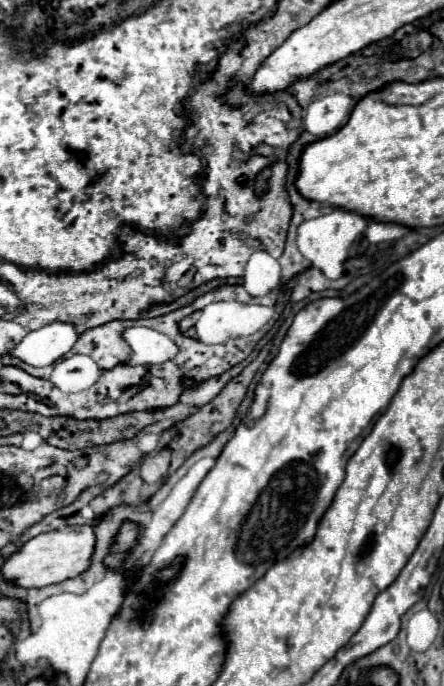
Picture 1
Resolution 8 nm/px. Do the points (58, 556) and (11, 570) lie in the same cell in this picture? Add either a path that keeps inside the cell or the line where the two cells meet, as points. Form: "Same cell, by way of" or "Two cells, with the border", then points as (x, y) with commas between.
Same cell, by way of (35, 556)

